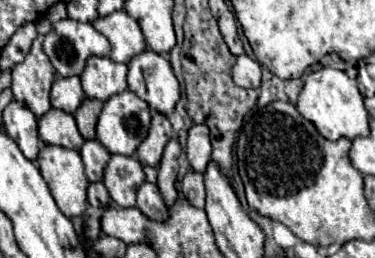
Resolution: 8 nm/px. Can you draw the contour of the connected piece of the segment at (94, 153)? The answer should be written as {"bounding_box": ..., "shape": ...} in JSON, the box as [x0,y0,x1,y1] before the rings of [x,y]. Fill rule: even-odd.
{"bounding_box":[80,141,110,183],"shape":[[[86,141],[84,147],[80,149],[80,155],[82,155],[82,161],[84,161],[88,181],[90,183],[102,181],[110,153],[100,145],[100,141]]]}

